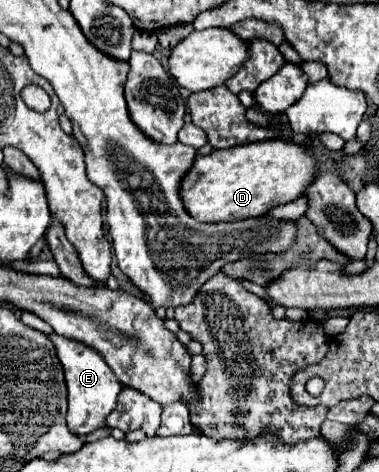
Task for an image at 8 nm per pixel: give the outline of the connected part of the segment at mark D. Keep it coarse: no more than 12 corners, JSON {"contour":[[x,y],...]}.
{"contour":[[266,140],[196,154],[180,198],[200,222],[302,196],[308,148]]}

